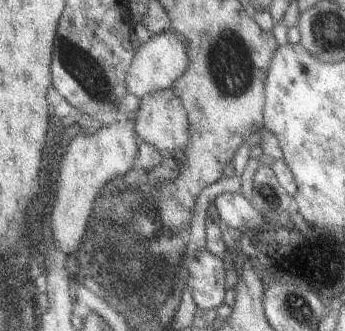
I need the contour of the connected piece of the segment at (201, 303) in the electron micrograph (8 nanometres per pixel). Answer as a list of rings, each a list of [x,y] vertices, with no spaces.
[[[204,249],[187,264],[184,286],[191,290],[193,302],[199,311],[215,310],[223,302],[226,287],[221,261]]]

